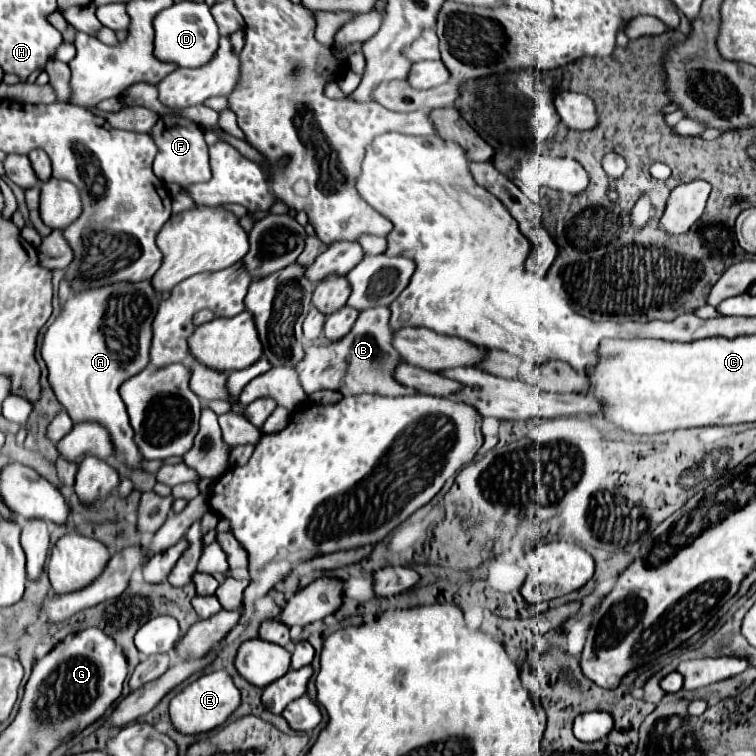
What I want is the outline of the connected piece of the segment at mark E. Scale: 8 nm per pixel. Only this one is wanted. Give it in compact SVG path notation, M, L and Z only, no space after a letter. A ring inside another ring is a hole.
M218 670L212 674L202 674L170 700L170 720L180 734L202 734L222 726L238 706L240 706L238 688L224 670Z

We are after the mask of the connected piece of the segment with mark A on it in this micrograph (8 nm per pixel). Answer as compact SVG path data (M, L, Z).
M118 282L112 286L104 286L100 290L86 290L74 294L62 308L60 318L48 328L44 344L42 344L42 358L50 370L48 380L58 398L64 406L68 416L74 424L80 422L96 422L100 426L108 426L108 434L116 454L122 454L122 462L128 468L142 468L142 454L134 442L134 430L128 422L126 406L118 394L118 388L138 372L142 372L150 362L150 342L152 342L152 320L156 316L158 302L156 290L150 282Z

